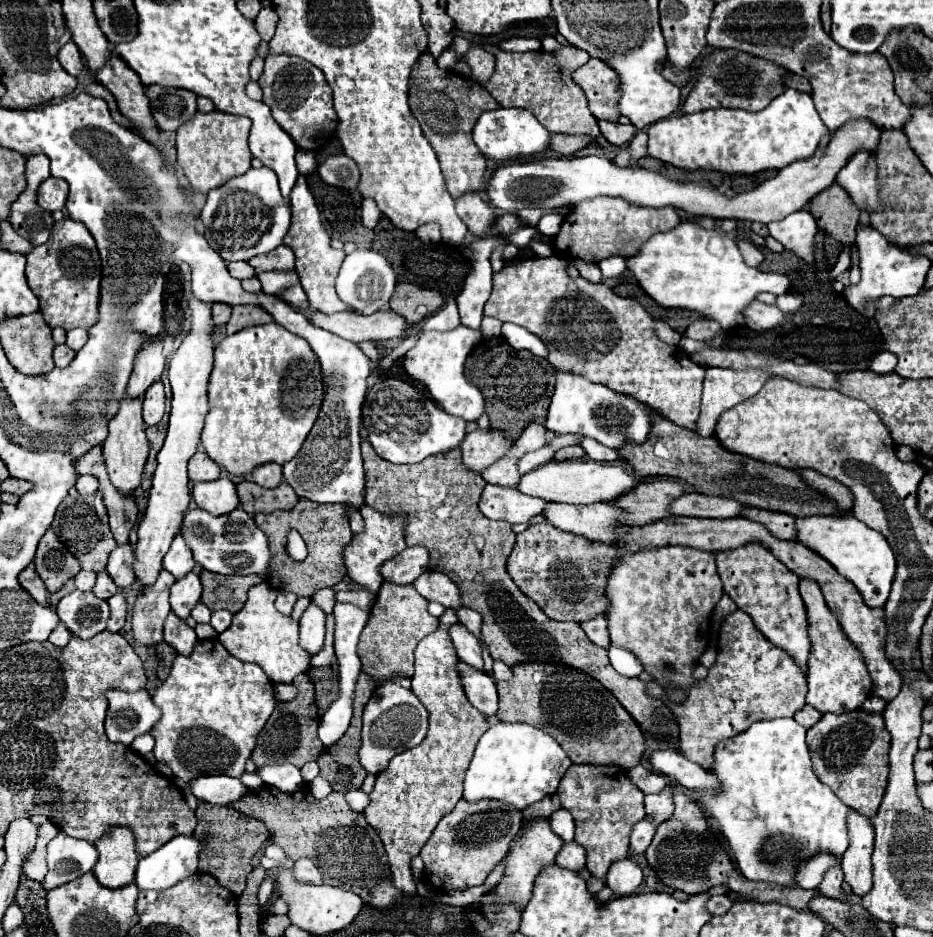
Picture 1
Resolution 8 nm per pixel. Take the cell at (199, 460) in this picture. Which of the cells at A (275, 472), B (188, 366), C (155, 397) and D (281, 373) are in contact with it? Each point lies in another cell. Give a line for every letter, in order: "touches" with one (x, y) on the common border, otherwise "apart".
A: apart
B: touches (187, 466)
C: apart
D: touches (211, 458)

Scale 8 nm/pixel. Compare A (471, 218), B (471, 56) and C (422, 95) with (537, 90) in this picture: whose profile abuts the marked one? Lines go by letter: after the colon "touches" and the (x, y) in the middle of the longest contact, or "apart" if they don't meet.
A: apart
B: touches (494, 68)
C: touches (489, 94)

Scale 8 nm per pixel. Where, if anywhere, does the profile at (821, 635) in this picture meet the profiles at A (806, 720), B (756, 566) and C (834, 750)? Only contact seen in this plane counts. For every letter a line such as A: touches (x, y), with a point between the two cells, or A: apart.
A: touches (815, 708)
B: touches (807, 623)
C: touches (841, 713)

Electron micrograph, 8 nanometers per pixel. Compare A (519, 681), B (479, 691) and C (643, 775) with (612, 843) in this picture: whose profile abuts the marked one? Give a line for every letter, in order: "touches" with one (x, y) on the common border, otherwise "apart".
A: touches (601, 765)
B: apart
C: touches (635, 784)

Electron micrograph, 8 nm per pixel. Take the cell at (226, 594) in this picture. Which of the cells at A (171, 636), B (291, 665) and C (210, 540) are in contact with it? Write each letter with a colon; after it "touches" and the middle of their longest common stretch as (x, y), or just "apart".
A: apart
B: touches (247, 597)
C: touches (234, 574)

